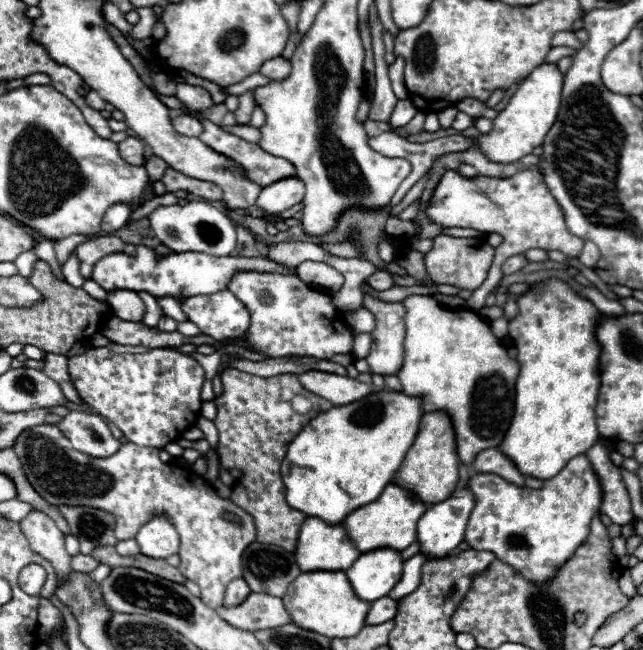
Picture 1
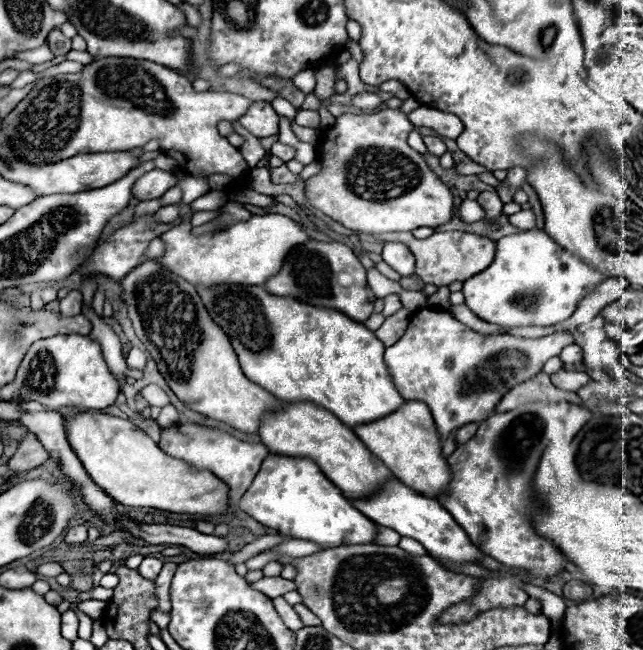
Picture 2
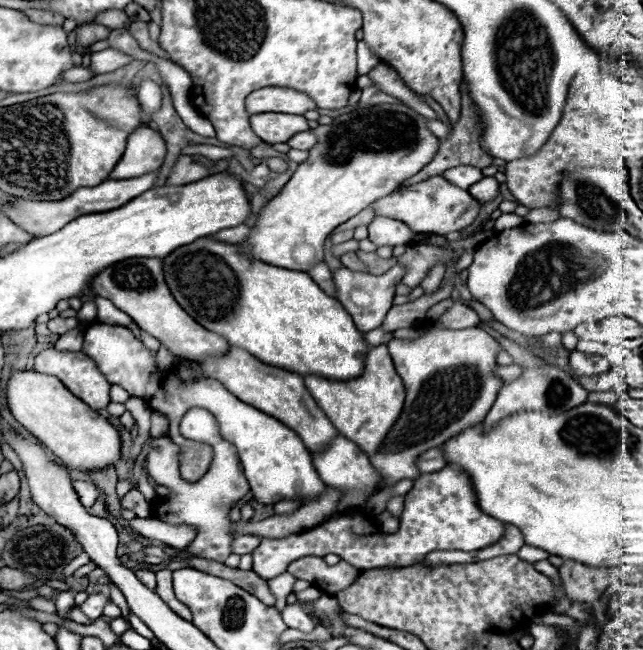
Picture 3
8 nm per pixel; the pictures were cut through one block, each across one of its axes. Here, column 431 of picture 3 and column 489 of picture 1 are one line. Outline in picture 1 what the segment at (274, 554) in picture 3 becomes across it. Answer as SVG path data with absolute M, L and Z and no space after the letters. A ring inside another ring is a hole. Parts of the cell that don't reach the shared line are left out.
M582 454L572 458L564 470L544 480L542 488L516 486L496 474L474 474L470 478L474 510L466 526L464 540L474 550L486 550L512 566L534 584L548 584L560 566L586 542L590 522L600 514L602 486L590 460Z

